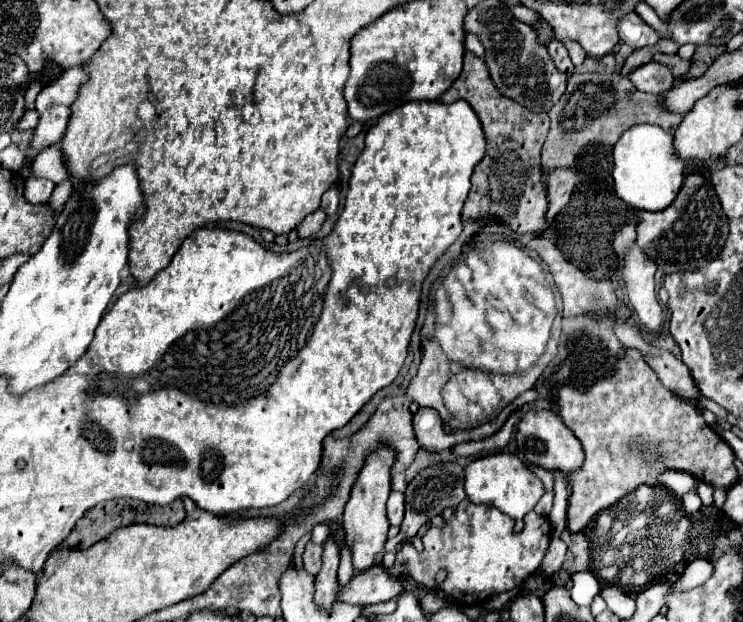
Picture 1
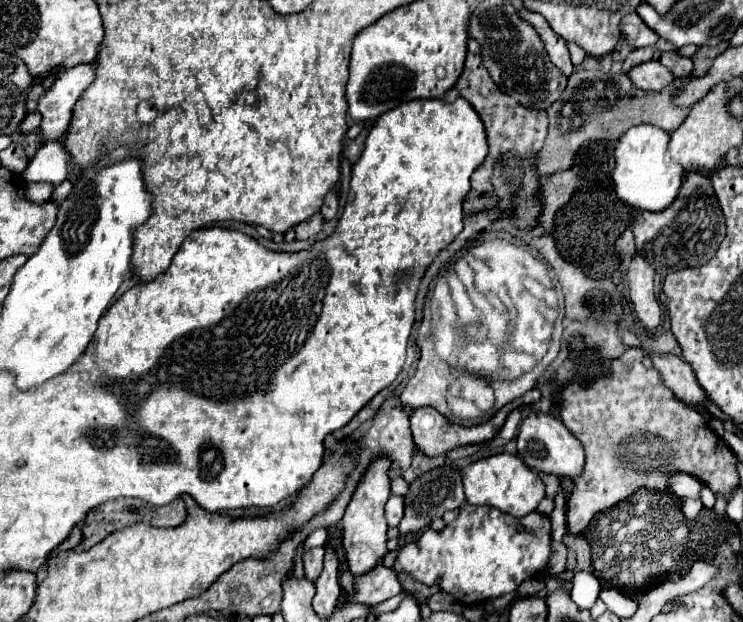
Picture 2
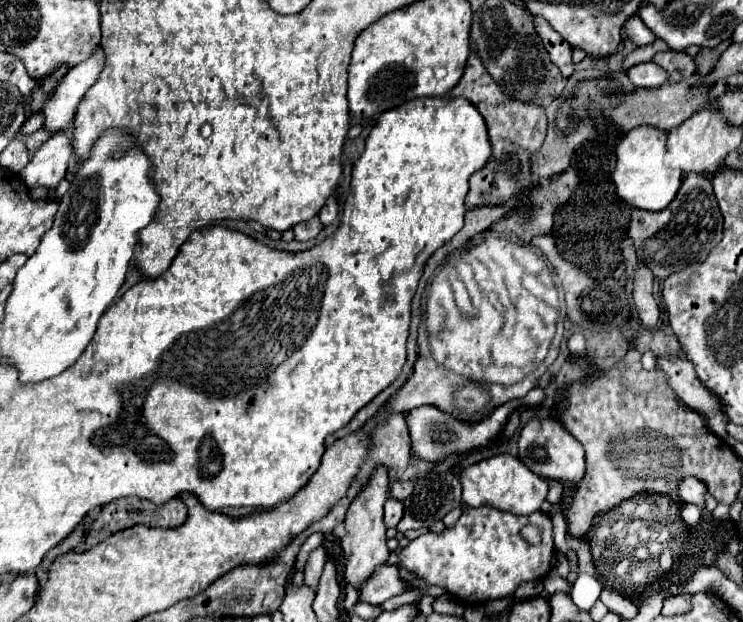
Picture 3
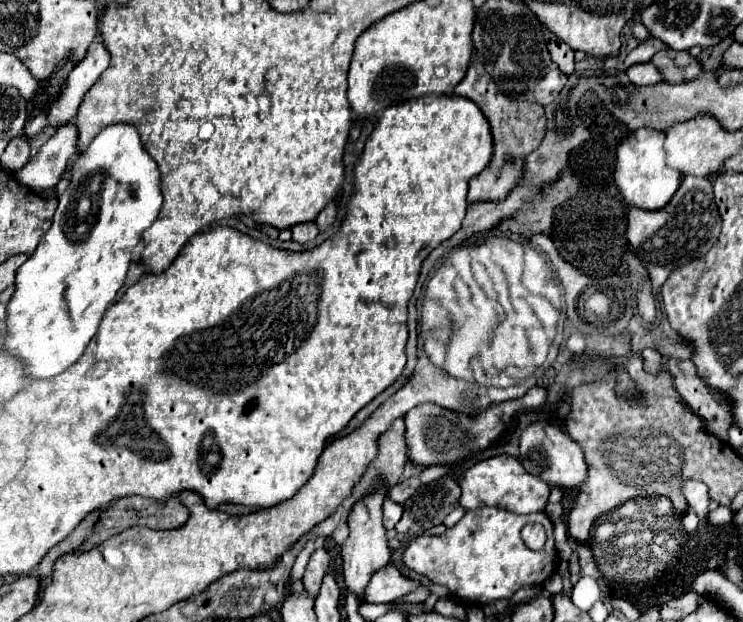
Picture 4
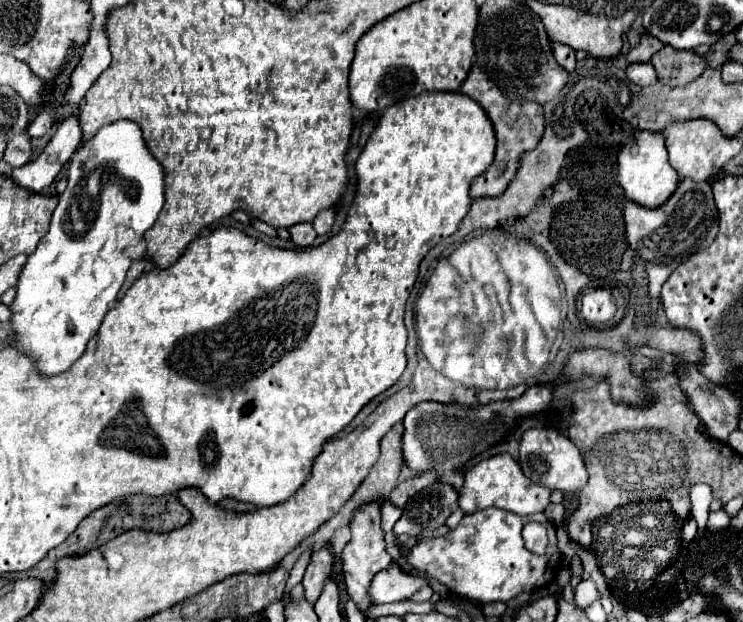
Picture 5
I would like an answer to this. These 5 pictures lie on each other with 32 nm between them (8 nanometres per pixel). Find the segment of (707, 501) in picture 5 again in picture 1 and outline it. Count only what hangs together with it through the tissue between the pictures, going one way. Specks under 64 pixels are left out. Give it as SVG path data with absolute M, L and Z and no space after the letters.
M662 472L660 478L672 492L676 492L678 496L684 496L688 492L696 492L698 490L698 480L692 478L690 474L684 472Z

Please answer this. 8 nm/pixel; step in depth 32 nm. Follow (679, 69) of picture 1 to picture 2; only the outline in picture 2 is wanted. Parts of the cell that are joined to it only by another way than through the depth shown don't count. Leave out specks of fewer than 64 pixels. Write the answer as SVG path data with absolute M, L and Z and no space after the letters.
M674 50L674 52L656 52L656 54L654 54L654 60L660 62L660 64L664 64L664 66L672 72L674 80L690 78L692 68L694 68L694 66L692 66L692 60L686 58L686 56L682 56L682 54L678 54L676 50Z

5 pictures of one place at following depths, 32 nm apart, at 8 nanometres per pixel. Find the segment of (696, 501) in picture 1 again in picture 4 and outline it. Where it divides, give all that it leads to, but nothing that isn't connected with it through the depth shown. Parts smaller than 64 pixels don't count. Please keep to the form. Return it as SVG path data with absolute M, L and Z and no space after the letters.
M688 508L688 510L684 512L682 522L684 522L684 532L686 532L688 536L692 536L692 532L698 528L698 518L696 518L696 514L694 514L692 508Z

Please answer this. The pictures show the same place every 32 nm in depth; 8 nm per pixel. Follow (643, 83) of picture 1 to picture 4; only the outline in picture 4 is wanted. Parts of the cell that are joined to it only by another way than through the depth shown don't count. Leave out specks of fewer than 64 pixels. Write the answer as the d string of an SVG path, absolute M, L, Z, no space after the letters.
M646 62L646 64L634 64L626 70L628 78L632 84L636 86L652 86L652 84L658 84L662 80L660 72L656 70L656 66L652 62Z

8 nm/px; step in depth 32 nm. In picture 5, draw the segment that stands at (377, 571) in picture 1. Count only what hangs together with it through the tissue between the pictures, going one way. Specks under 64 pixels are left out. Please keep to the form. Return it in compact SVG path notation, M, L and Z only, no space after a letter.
M392 562L390 568L374 576L370 598L374 604L402 602L402 600L410 600L410 596L418 592L422 586L428 586L428 582L422 576L408 574L396 562Z

